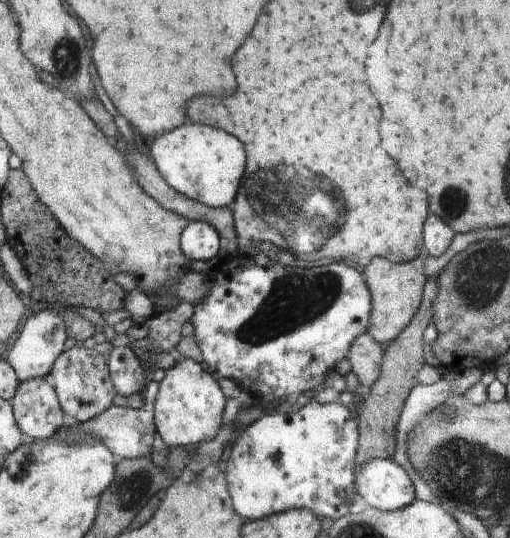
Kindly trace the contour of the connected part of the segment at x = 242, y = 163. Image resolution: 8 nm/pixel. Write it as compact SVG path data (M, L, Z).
M194 122L157 136L151 154L160 175L173 189L211 208L232 206L247 170L247 149L239 138L221 128Z

